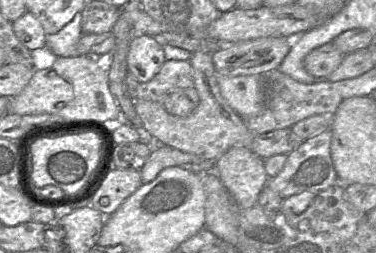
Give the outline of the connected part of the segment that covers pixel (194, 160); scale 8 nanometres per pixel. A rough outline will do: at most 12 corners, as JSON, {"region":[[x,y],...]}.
{"region":[[170,146],[154,148],[140,169],[143,184],[165,168],[205,158]]}

